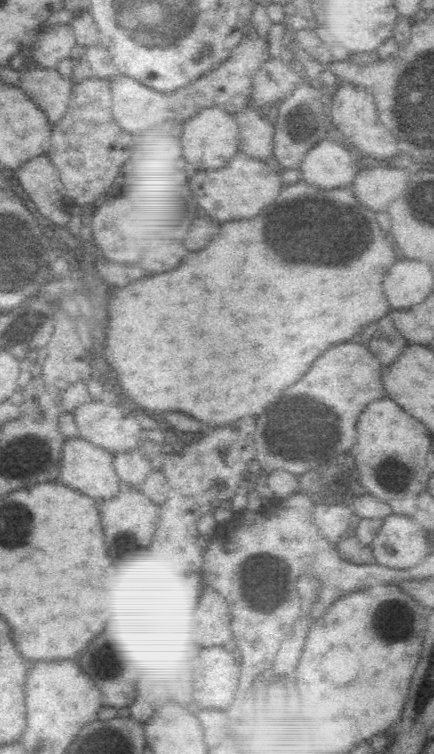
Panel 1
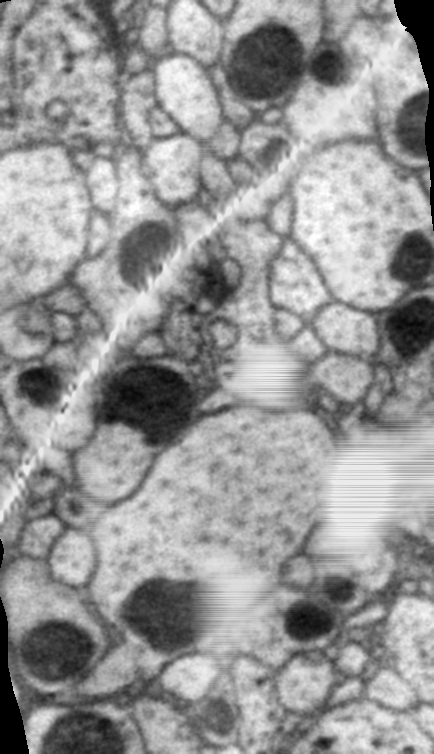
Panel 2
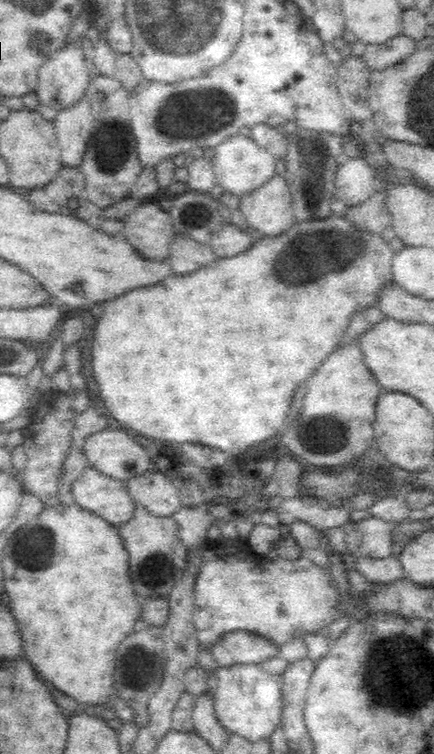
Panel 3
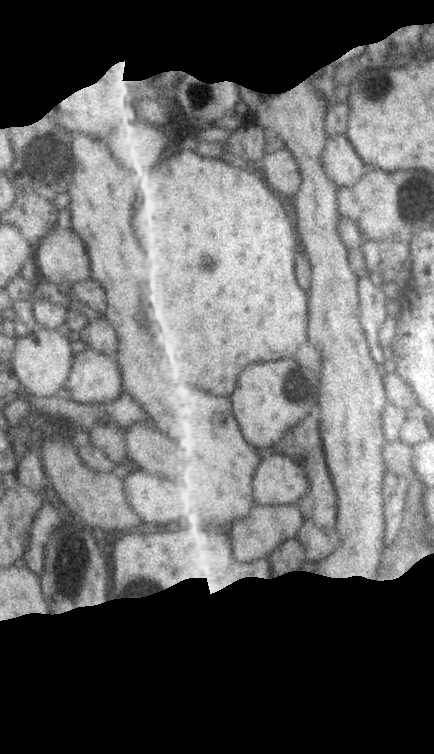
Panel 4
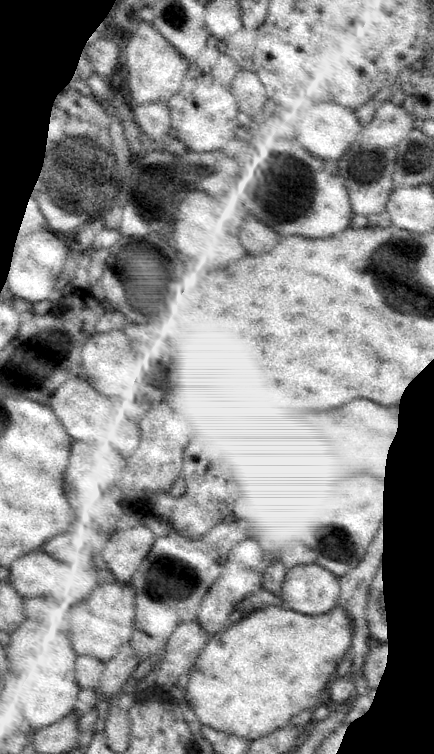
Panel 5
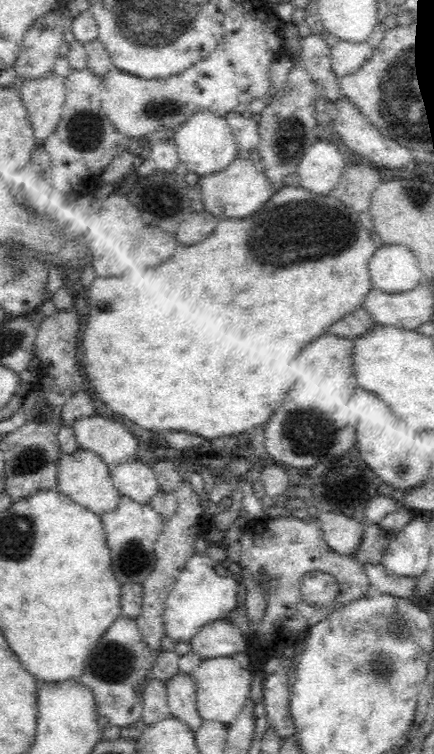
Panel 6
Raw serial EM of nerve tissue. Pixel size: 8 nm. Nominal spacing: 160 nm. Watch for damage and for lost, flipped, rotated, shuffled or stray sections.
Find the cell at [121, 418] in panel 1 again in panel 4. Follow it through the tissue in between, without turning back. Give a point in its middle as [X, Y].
[281, 166]

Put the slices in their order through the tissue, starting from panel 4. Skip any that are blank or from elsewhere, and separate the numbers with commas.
4, 3, 6, 1, 2, 5

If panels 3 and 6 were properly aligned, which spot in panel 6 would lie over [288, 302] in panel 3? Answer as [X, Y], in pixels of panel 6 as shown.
[254, 291]

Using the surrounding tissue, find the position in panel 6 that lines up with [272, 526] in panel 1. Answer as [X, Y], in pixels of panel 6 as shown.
[279, 530]

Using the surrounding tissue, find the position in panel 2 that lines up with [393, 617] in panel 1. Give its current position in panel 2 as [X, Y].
[13, 256]

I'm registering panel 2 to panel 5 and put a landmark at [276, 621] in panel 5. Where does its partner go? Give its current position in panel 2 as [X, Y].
[40, 287]

